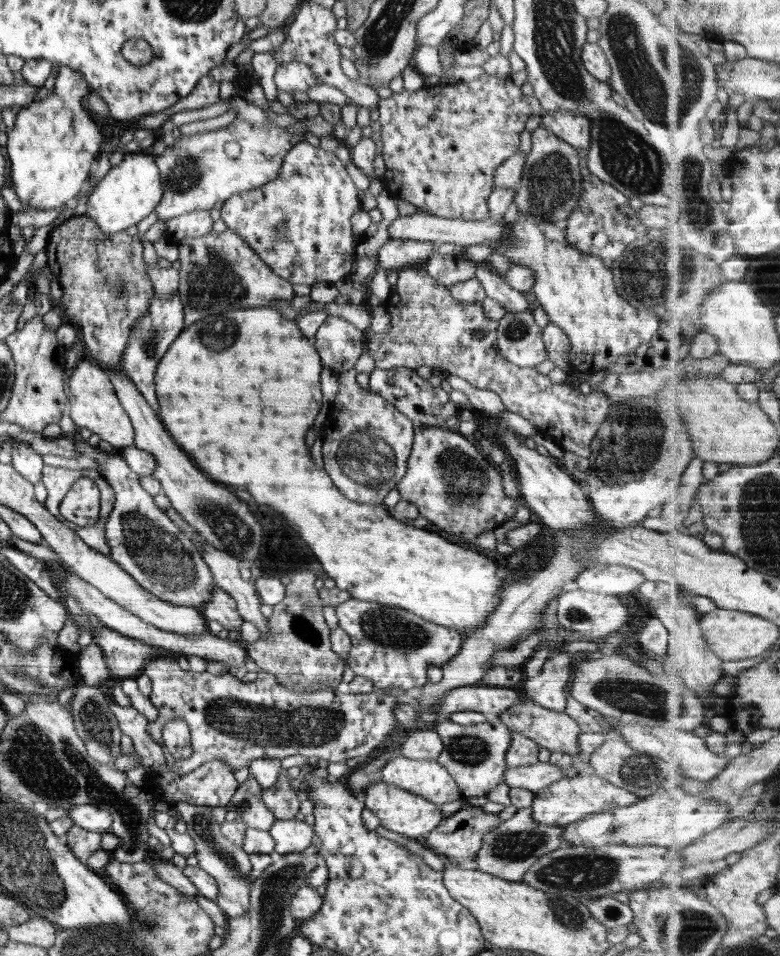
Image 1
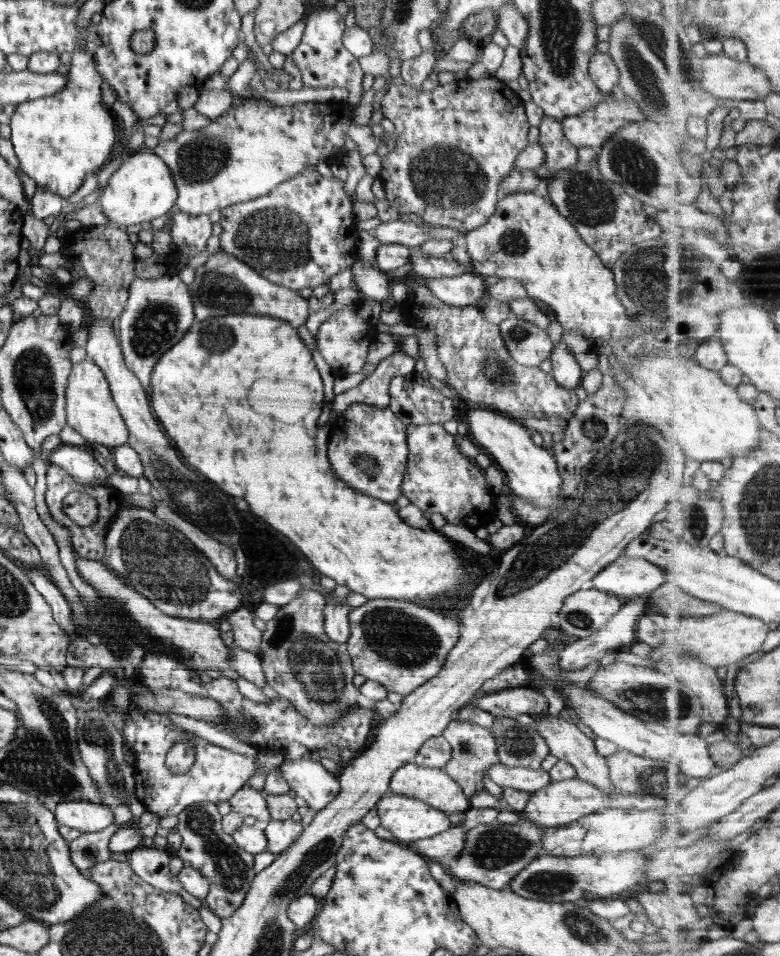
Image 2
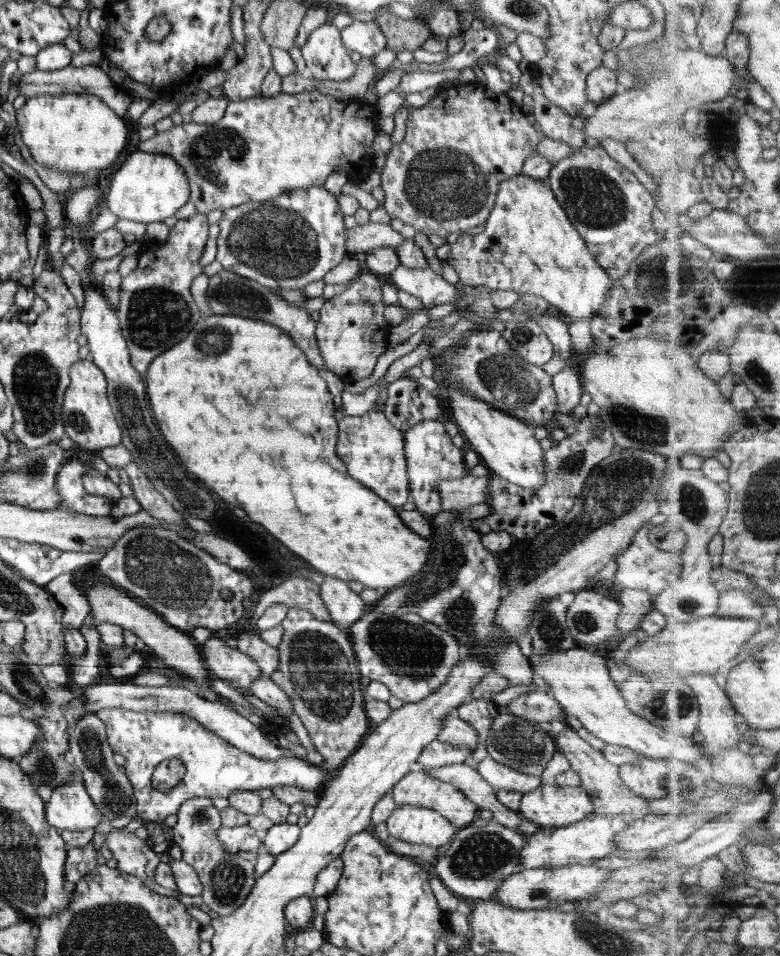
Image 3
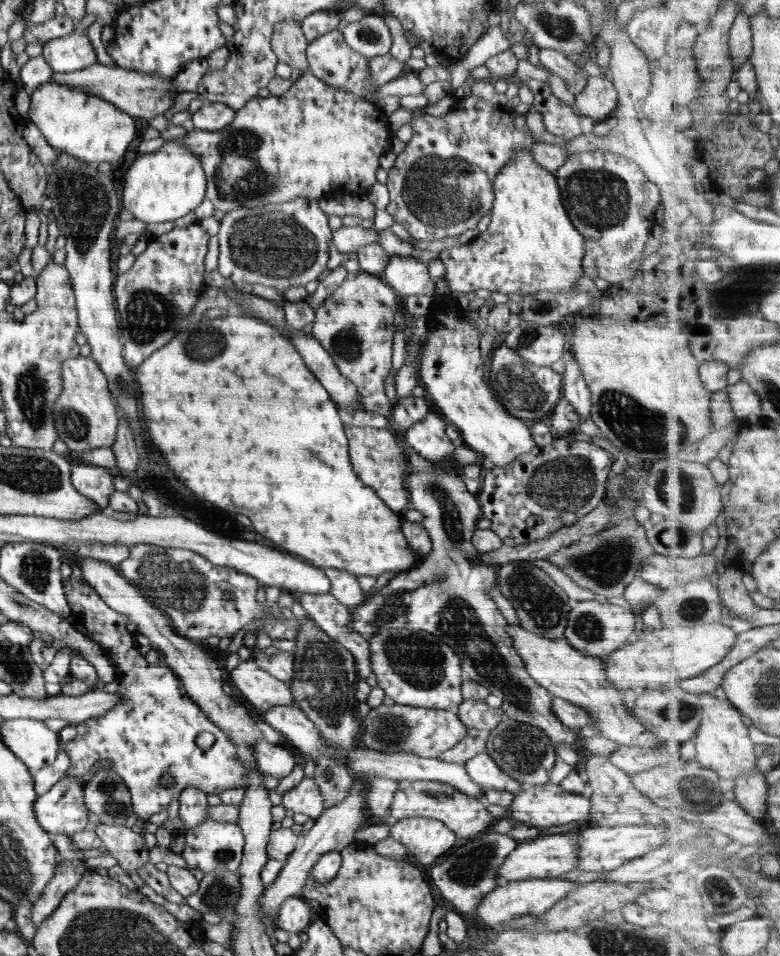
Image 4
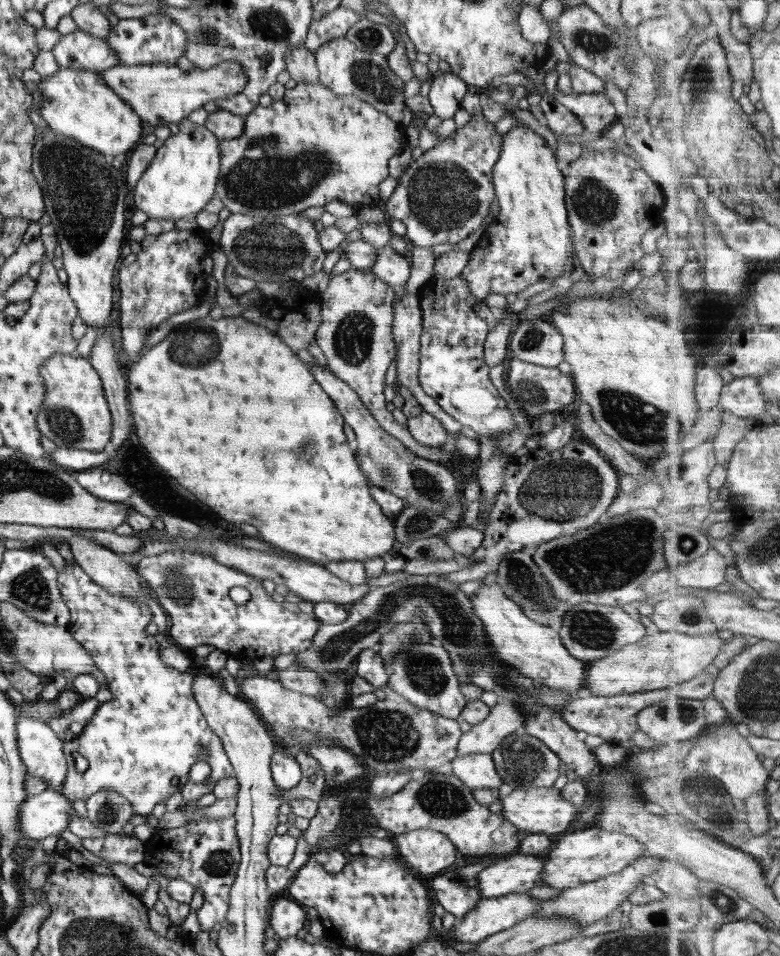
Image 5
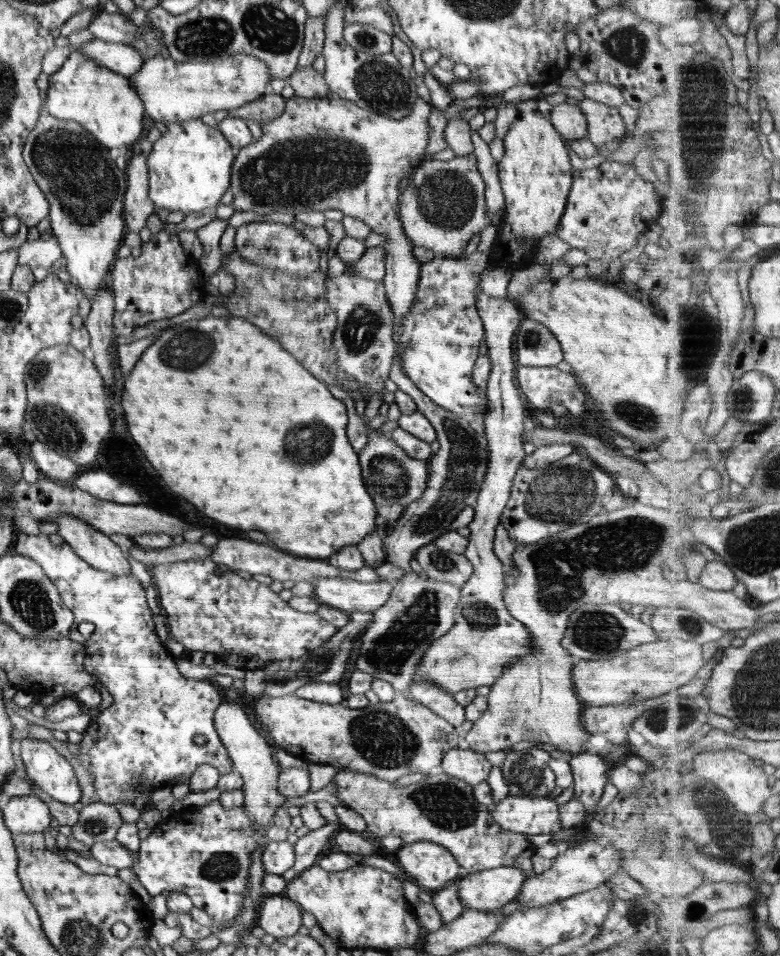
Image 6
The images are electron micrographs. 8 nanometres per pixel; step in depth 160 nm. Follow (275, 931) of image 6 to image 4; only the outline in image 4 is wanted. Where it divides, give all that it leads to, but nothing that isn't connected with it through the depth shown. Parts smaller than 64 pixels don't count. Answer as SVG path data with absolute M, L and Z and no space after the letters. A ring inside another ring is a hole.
M291 897L282 902L275 925L288 933L299 933L311 926L313 912L310 903L301 897Z

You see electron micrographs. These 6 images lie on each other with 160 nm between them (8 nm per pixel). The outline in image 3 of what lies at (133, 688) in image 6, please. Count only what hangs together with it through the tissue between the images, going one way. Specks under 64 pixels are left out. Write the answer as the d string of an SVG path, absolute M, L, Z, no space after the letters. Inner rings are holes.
M116 707L98 710L95 714L106 725L112 750L125 758L125 773L133 786L137 816L146 823L164 824L165 818L176 815L180 805L190 798L229 798L236 791L281 786L323 792L330 781L321 766L293 755L288 754L275 761L254 758L202 726L195 718L181 712L135 711ZM172 757L183 760L185 775L178 788L164 792L156 790L152 786L152 773L163 760Z

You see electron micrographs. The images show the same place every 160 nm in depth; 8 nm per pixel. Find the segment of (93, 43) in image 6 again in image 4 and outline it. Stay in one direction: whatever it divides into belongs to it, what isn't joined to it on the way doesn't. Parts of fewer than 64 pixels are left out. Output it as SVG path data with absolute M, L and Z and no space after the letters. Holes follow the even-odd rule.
M75 32L45 43L42 55L53 72L59 73L80 70L98 62L88 36Z

